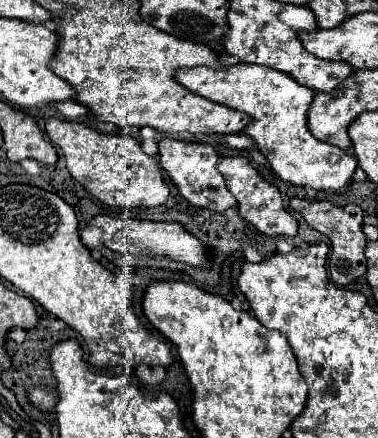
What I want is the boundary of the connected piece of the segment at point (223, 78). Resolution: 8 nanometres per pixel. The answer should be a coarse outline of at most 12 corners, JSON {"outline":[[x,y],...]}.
{"outline":[[261,64],[179,68],[197,96],[251,116],[281,180],[335,192],[355,156],[313,138],[315,92]]}

